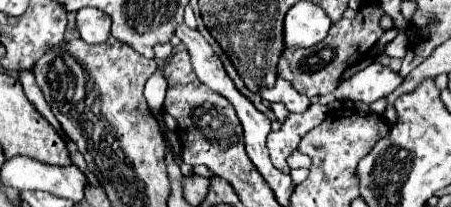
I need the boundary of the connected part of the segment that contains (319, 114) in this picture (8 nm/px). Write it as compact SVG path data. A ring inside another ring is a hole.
M320 103L310 105L310 109L306 113L289 113L282 129L272 131L268 135L270 159L278 169L282 169L284 173L290 173L290 167L286 163L288 155L296 149L296 145L302 141L302 137L308 131L312 131L316 125L320 125L320 121L324 119L326 113L328 113L326 105L320 105Z

